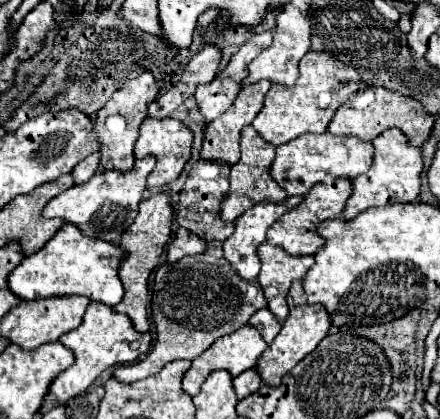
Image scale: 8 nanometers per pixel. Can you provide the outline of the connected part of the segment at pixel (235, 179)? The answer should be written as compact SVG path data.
M246 125L242 129L240 149L242 149L242 157L236 165L232 165L232 171L230 171L230 195L222 203L222 219L224 221L234 221L238 215L248 211L256 203L262 203L262 201L280 203L288 197L286 191L270 175L270 165L276 157L276 147L272 147L270 143L260 139L260 133L252 125Z

